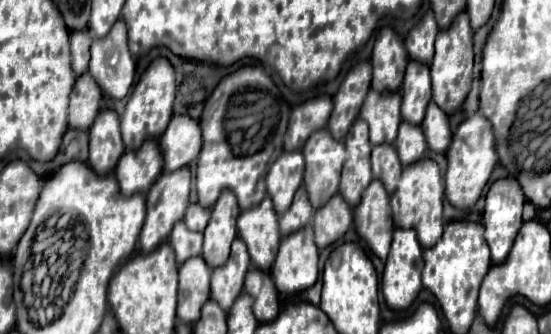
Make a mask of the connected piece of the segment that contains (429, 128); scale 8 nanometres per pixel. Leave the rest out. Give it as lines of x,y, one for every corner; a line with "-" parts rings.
430,102
428,108
426,108
426,116
424,116
420,126
424,128
424,136
428,140
428,148
434,150
434,152
442,152
444,154
448,150
448,140
452,138
446,112
436,102

